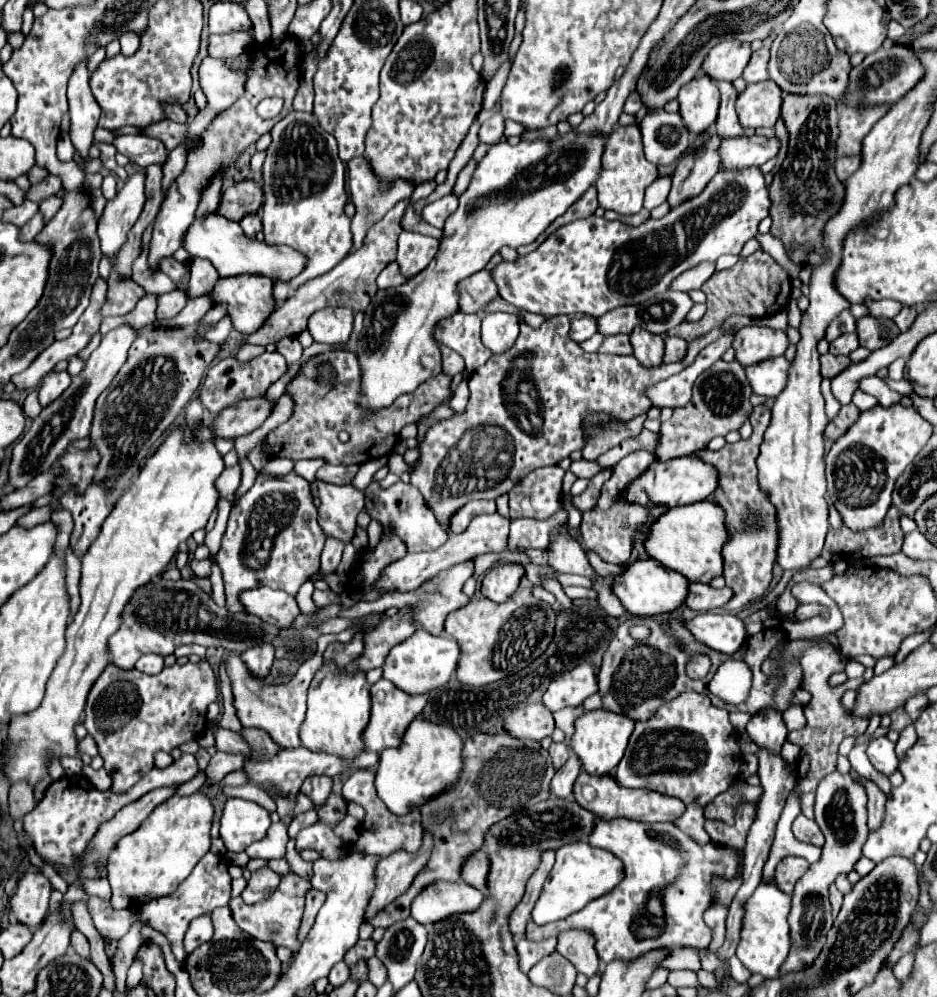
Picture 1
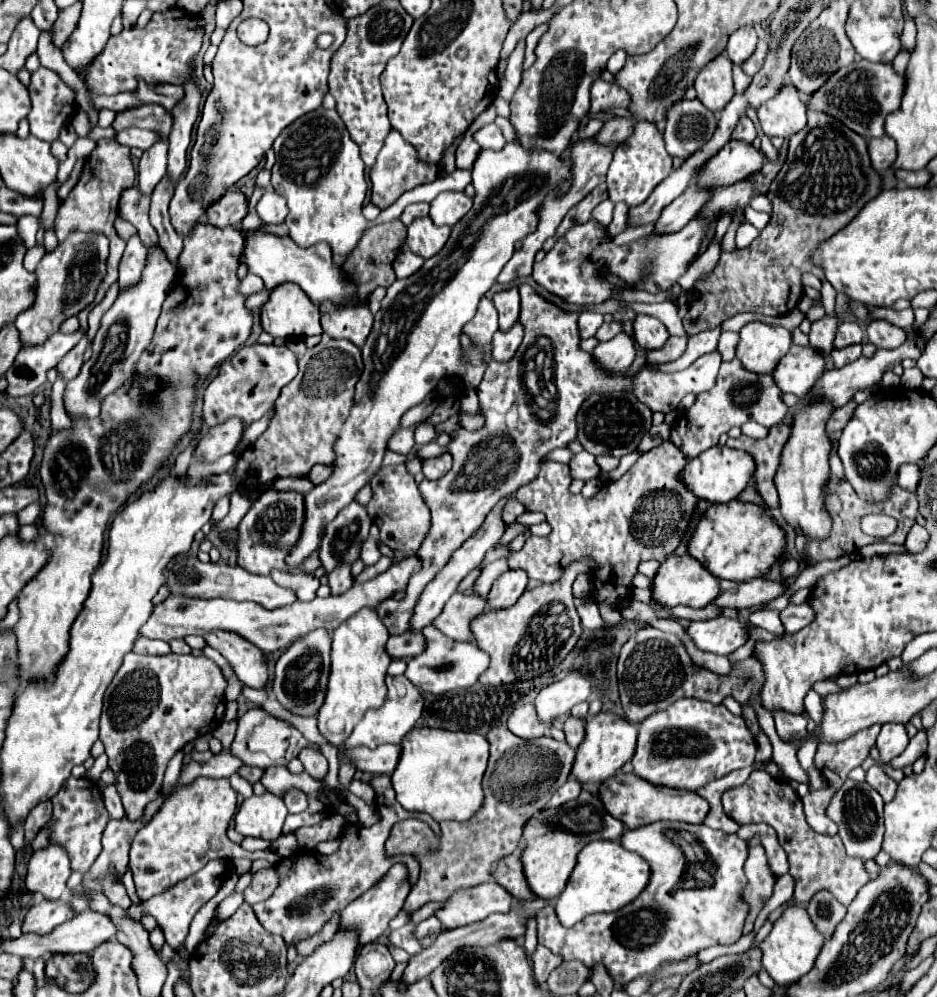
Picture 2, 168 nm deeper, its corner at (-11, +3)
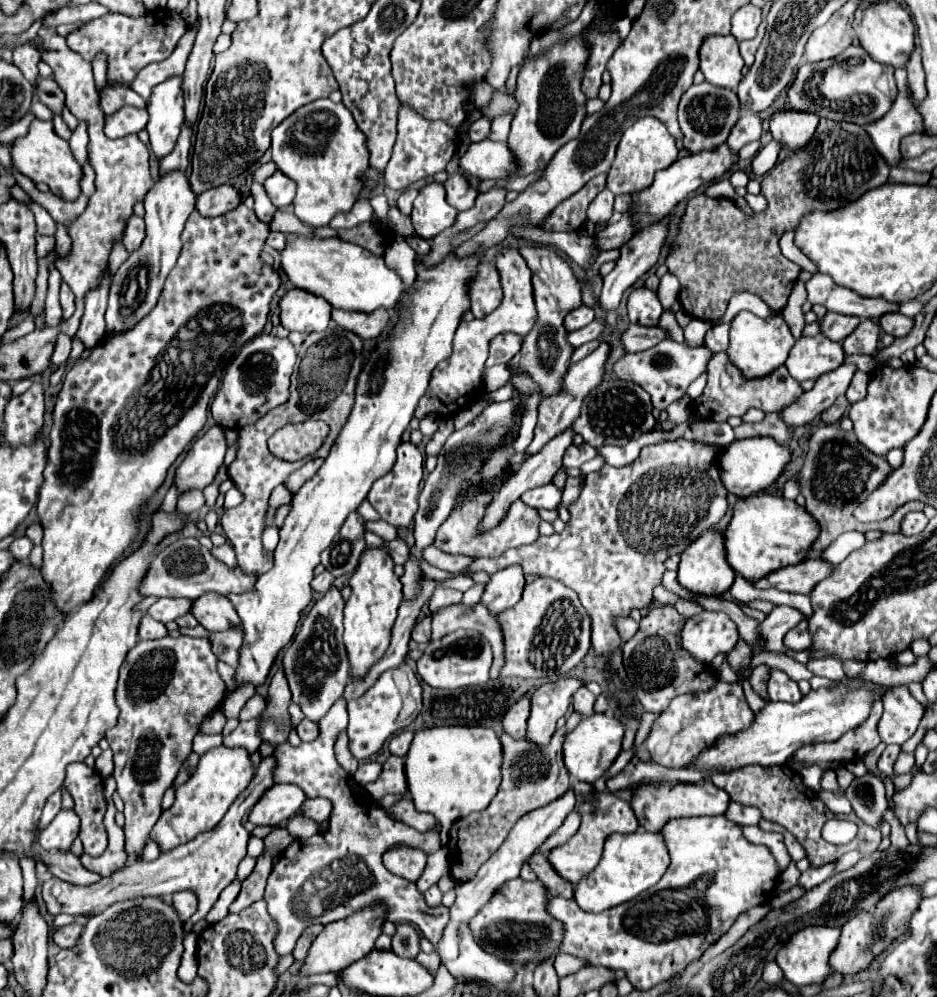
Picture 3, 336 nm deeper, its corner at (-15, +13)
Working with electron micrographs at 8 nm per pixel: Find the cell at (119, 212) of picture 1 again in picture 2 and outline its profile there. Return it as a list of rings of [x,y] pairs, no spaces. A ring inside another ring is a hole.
[[[167,140],[155,144],[151,150],[143,152],[137,168],[137,190],[145,196],[151,196],[155,186],[167,172]]]

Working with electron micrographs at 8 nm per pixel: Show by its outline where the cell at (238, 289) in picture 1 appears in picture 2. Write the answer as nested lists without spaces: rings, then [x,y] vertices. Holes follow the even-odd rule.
[[[291,282],[279,284],[269,292],[267,302],[261,306],[261,326],[273,338],[315,336],[323,332],[319,308]]]

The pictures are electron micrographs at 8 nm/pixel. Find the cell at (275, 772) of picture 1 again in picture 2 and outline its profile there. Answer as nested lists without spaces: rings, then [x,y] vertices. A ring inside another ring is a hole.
[[[383,744],[375,750],[369,750],[367,746],[355,746],[339,754],[339,764],[343,758],[347,758],[357,770],[365,774],[393,774],[399,762],[399,752],[401,746],[397,744]]]

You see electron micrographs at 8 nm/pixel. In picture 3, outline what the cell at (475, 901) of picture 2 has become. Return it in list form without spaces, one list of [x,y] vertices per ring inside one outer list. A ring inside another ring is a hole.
[[[521,878],[509,880],[499,892],[495,892],[495,896],[489,900],[489,904],[483,908],[483,912],[479,912],[479,916],[475,916],[475,920],[471,920],[469,928],[473,930],[473,938],[475,942],[511,962],[523,968],[533,968],[545,960],[549,960],[551,956],[559,954],[561,948],[561,940],[563,940],[563,922],[559,922],[557,918],[553,918],[547,912],[547,890],[543,886],[543,882],[533,880],[533,882],[525,882]],[[523,922],[527,924],[535,924],[535,926],[521,926]]]

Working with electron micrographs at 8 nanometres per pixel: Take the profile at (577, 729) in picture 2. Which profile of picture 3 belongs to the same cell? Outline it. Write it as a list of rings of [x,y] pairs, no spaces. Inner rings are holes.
[[[581,686],[581,688],[575,692],[573,710],[581,712],[583,718],[587,718],[587,716],[593,714],[593,704],[595,704],[595,700],[597,700],[597,698],[595,698],[595,696],[585,688],[585,686]]]

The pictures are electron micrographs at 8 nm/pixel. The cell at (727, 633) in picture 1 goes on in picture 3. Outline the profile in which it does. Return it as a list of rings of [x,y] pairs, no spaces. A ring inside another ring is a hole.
[[[701,612],[689,618],[681,630],[683,648],[699,664],[711,664],[717,654],[731,652],[737,638],[735,624],[721,612]]]

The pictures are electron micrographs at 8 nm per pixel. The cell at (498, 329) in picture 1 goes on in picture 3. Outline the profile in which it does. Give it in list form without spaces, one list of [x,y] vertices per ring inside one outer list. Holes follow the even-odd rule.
[[[499,334],[495,336],[495,340],[491,340],[491,352],[487,358],[487,366],[495,366],[495,364],[505,364],[521,350],[523,340],[519,340],[519,336],[515,334]]]

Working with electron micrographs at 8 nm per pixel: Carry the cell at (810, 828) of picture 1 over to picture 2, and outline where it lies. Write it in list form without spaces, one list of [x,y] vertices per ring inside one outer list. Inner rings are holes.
[[[753,770],[747,782],[735,790],[723,794],[725,814],[737,824],[765,822],[775,828],[779,844],[789,858],[789,874],[795,878],[793,900],[801,906],[811,898],[811,888],[829,888],[845,906],[855,898],[859,888],[869,882],[869,874],[863,868],[863,860],[847,858],[843,842],[837,836],[825,836],[815,832],[803,814],[801,798],[791,790],[787,782],[777,782],[765,770]]]

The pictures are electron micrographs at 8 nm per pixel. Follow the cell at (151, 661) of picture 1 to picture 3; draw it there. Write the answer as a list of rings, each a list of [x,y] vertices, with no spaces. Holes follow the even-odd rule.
[[[145,614],[145,616],[141,618],[141,622],[139,622],[137,634],[139,634],[141,640],[153,640],[153,638],[163,638],[163,636],[167,636],[167,628],[165,628],[161,622],[153,620],[149,614]]]

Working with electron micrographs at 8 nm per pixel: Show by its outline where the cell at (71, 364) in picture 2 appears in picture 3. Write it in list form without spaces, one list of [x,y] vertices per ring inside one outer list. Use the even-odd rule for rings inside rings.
[[[105,268],[99,286],[85,294],[85,314],[81,318],[81,326],[77,332],[85,348],[93,348],[93,344],[99,342],[105,334],[105,310],[107,310],[109,284],[111,284],[109,268]]]

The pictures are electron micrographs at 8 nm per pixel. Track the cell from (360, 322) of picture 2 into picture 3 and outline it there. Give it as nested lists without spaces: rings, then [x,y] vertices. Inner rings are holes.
[[[379,308],[379,312],[347,312],[347,310],[333,310],[333,322],[349,332],[355,332],[363,340],[377,338],[389,322],[389,312]]]

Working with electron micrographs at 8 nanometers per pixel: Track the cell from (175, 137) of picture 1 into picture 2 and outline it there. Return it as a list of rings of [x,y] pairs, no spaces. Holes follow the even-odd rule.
[[[145,104],[139,108],[119,112],[113,122],[113,128],[115,130],[145,128],[155,134],[163,134],[163,138],[167,138],[173,128],[173,116],[171,116],[171,112],[163,110],[163,106],[159,106],[159,104]]]

